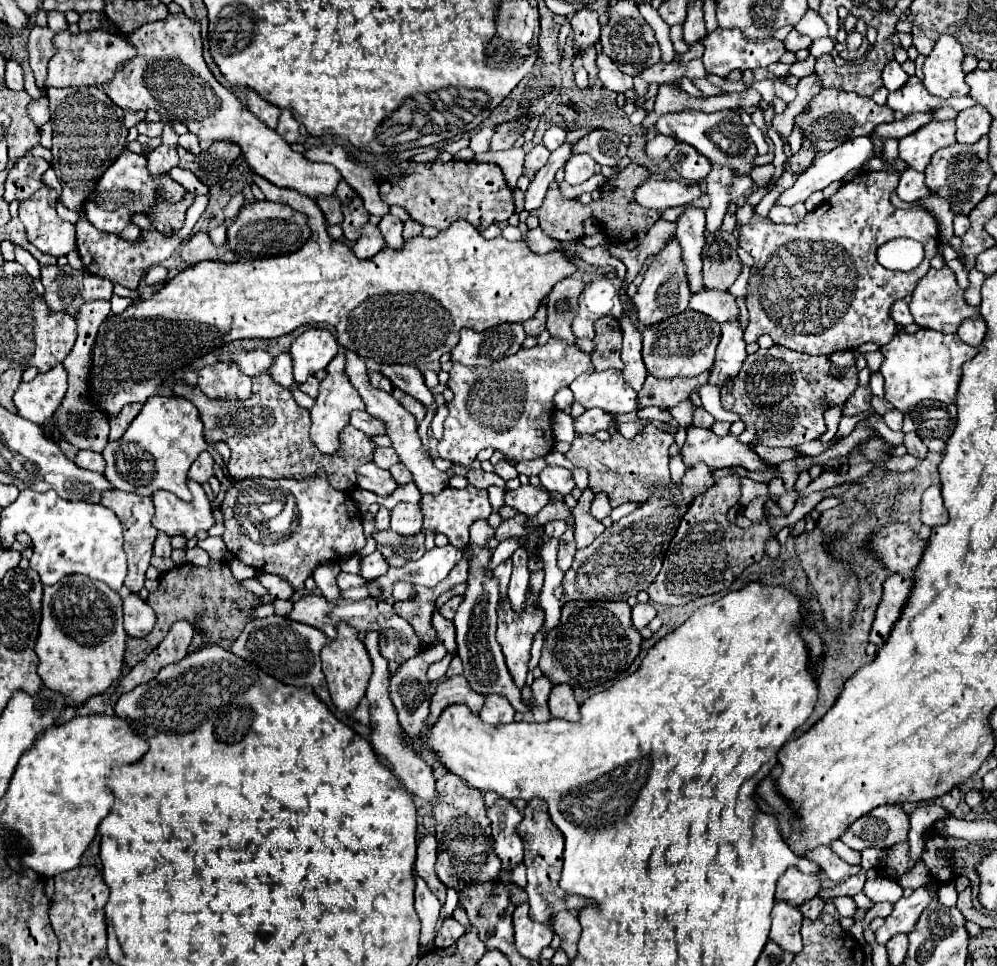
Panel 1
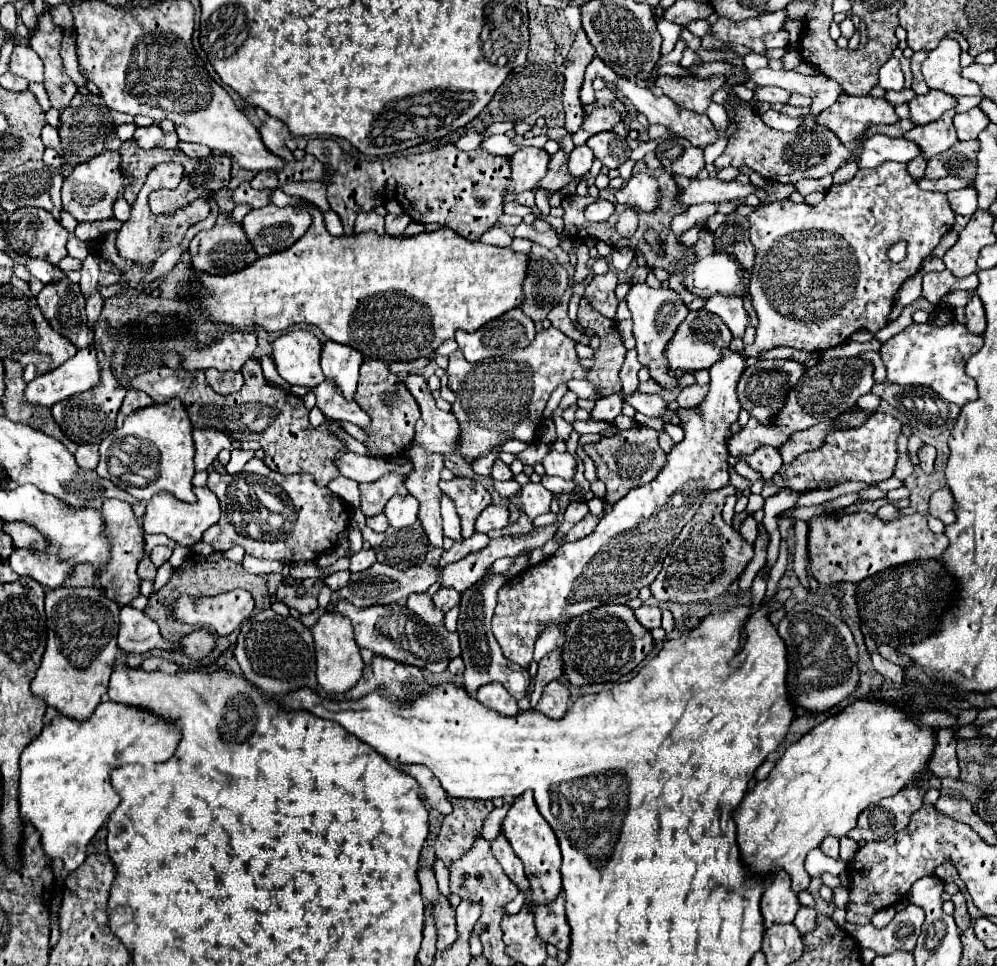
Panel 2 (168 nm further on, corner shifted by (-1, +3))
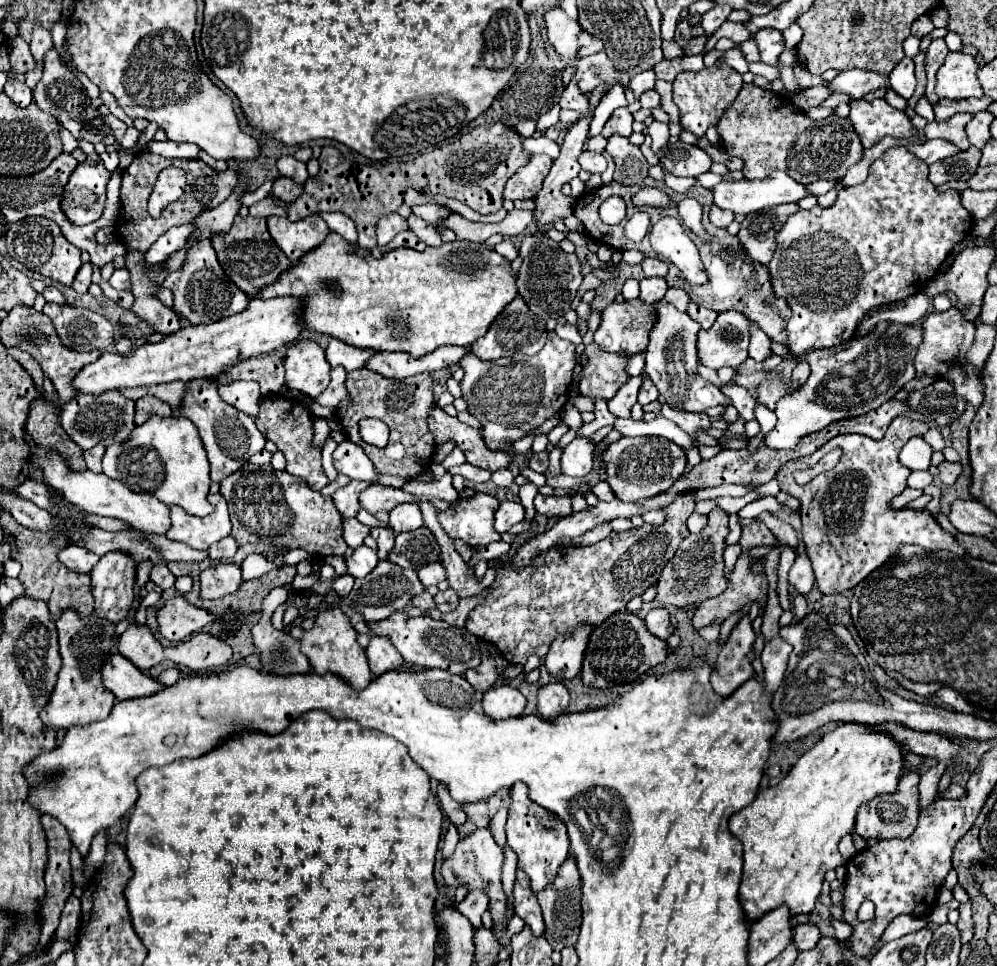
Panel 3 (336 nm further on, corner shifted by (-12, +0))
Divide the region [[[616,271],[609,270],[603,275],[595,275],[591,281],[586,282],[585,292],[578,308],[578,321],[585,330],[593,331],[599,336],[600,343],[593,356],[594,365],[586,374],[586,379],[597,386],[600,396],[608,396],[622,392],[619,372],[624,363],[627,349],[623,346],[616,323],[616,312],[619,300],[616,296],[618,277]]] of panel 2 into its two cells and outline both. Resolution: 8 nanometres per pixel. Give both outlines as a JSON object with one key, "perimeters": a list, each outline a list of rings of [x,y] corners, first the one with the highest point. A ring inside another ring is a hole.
{"perimeters":[[[[609,270],[603,275],[595,275],[591,281],[586,282],[583,299],[593,310],[601,313],[610,320],[616,320],[616,312],[619,300],[616,296],[618,277],[616,271]]],[[[582,299],[578,308],[578,321],[585,330],[598,335],[601,343],[595,351],[594,365],[589,369],[589,374],[586,374],[586,379],[597,386],[600,396],[622,392],[619,372],[628,350],[623,346],[616,320],[604,317],[593,310],[588,300]]]]}

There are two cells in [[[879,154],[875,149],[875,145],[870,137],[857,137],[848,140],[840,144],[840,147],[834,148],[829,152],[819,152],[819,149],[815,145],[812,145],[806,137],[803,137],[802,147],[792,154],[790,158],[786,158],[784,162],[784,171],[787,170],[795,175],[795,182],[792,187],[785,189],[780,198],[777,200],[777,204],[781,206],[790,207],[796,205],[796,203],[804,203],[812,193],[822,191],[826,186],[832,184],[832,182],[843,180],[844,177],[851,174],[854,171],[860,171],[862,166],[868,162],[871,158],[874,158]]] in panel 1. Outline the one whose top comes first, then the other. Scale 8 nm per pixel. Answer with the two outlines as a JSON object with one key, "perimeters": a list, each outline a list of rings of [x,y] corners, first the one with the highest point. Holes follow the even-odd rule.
{"perimeters":[[[[803,137],[802,147],[792,154],[790,158],[786,158],[784,162],[784,171],[787,170],[794,175],[803,175],[804,171],[812,167],[815,163],[816,156],[819,155],[819,149],[812,145],[806,137]]],[[[857,137],[848,140],[840,144],[840,147],[834,148],[829,152],[819,152],[819,155],[815,158],[815,163],[811,168],[804,171],[803,175],[795,175],[795,182],[792,187],[785,189],[780,198],[777,200],[777,204],[781,206],[790,207],[796,205],[796,203],[804,203],[812,193],[822,191],[826,186],[832,184],[832,182],[843,180],[844,177],[851,174],[854,171],[860,171],[862,166],[868,162],[871,158],[874,158],[879,154],[875,149],[875,145],[870,137]]]]}

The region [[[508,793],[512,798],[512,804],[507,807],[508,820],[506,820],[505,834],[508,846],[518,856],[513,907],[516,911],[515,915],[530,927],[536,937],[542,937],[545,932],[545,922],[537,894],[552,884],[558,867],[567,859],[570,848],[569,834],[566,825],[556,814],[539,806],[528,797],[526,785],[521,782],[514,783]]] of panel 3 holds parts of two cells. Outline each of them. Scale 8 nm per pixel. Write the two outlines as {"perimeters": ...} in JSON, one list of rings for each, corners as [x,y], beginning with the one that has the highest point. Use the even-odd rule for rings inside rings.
{"perimeters":[[[[521,782],[514,783],[508,793],[512,798],[512,804],[507,807],[508,820],[505,825],[507,843],[518,856],[517,869],[526,873],[530,888],[538,894],[552,884],[558,867],[567,859],[570,848],[569,834],[566,825],[556,814],[539,806],[528,797],[526,785]]],[[[517,869],[515,881],[513,888],[515,915],[530,927],[536,937],[542,937],[545,932],[545,922],[537,894],[530,888],[528,876],[524,871]]]]}

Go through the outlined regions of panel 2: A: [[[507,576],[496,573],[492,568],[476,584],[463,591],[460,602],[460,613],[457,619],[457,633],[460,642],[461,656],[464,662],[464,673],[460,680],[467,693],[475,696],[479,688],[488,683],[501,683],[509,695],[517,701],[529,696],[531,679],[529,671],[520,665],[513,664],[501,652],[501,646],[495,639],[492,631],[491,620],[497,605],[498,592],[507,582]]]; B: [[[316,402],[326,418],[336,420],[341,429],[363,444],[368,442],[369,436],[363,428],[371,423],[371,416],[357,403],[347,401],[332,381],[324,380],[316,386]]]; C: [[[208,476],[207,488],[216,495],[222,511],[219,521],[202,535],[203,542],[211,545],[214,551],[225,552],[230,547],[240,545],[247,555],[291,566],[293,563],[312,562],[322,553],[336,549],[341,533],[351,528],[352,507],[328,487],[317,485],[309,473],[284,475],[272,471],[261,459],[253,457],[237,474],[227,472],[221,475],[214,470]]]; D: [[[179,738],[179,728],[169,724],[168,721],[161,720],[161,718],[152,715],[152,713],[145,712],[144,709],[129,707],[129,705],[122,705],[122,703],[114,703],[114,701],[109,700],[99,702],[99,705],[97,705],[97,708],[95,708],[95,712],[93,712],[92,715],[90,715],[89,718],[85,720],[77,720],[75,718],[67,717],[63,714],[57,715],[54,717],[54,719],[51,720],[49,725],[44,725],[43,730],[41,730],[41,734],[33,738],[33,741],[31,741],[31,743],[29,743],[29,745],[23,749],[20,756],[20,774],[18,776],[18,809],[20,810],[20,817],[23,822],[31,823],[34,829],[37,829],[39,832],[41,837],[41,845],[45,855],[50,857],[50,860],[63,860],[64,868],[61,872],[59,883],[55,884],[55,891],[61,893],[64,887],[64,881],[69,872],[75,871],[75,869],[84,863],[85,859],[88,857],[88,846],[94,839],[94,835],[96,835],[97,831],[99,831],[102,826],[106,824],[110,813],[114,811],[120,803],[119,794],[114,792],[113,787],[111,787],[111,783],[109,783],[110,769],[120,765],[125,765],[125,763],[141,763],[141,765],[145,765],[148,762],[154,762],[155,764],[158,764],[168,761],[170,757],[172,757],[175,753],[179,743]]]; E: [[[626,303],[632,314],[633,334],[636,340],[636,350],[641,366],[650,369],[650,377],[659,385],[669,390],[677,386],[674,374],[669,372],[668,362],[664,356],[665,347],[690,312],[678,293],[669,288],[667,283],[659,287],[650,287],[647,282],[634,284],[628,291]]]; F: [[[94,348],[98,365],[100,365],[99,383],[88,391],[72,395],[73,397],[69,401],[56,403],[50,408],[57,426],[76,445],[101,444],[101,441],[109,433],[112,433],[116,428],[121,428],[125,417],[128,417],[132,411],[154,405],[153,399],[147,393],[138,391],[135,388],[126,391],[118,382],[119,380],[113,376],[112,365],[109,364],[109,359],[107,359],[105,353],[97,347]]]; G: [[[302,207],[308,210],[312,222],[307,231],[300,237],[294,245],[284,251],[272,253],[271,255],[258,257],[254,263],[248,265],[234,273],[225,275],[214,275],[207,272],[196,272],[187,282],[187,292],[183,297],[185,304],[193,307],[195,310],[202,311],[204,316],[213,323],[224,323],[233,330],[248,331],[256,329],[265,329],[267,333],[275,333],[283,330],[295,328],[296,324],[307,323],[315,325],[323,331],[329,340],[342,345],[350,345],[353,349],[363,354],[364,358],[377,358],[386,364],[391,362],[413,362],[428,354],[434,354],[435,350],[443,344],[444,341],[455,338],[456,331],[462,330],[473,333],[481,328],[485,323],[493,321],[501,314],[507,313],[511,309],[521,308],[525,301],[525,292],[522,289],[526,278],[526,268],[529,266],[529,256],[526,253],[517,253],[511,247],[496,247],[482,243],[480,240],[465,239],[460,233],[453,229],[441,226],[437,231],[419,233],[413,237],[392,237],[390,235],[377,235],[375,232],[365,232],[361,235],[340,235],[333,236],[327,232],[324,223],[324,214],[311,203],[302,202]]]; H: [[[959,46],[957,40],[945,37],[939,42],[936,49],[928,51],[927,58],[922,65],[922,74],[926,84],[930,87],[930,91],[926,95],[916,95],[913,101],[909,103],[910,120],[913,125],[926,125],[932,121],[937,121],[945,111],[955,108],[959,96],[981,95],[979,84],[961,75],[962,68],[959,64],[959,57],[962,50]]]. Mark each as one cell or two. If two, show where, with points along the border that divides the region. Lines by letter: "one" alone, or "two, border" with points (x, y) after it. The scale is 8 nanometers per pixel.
A: one
B: two, border (335, 419), (347, 420), (362, 428)
C: one
D: one
E: one
F: two, border (126, 391), (115, 417), (116, 427)
G: one
H: two, border (930, 90), (937, 89), (947, 92), (956, 98)

